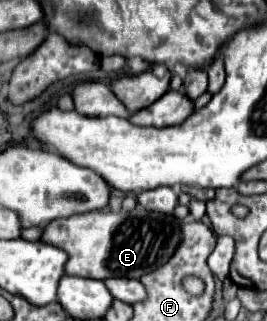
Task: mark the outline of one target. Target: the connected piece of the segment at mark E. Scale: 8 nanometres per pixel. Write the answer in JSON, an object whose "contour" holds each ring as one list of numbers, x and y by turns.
{"contour":[[136,206,132,212,108,212,96,210,90,214,78,214,70,218,58,218,48,222,40,236,42,242,62,248,68,254,64,264,66,274,82,278,140,278,150,270,166,264,170,254,180,242,180,222,174,216,142,210]]}

